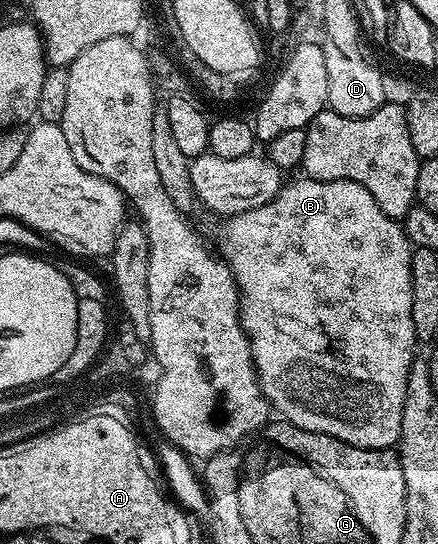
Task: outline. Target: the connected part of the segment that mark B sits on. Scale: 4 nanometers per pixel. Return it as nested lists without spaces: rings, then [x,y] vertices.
[[[300,178],[286,183],[279,190],[276,200],[255,210],[243,214],[224,217],[220,221],[221,229],[217,232],[216,251],[237,283],[241,310],[241,325],[249,339],[253,364],[257,368],[257,381],[263,394],[274,409],[282,412],[284,419],[303,430],[322,432],[339,438],[351,446],[360,448],[392,449],[401,438],[401,398],[403,395],[403,377],[409,373],[411,362],[415,358],[413,347],[419,344],[415,334],[415,322],[411,322],[411,258],[413,248],[405,234],[404,227],[392,220],[371,198],[359,182],[350,180],[311,180]]]

